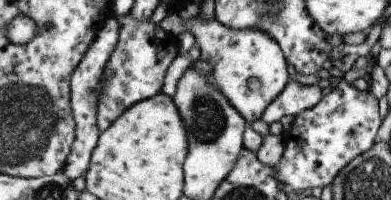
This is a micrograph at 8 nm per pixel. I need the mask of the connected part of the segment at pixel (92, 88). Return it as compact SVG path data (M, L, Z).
M107 17L99 32L95 35L95 40L88 46L86 52L74 68L69 77L69 106L71 116L75 125L74 139L72 140L68 155L64 159L61 172L64 177L72 182L76 177L82 177L88 167L88 162L97 142L99 131L96 125L97 116L97 88L101 83L103 67L108 61L117 40L118 24L116 17Z

